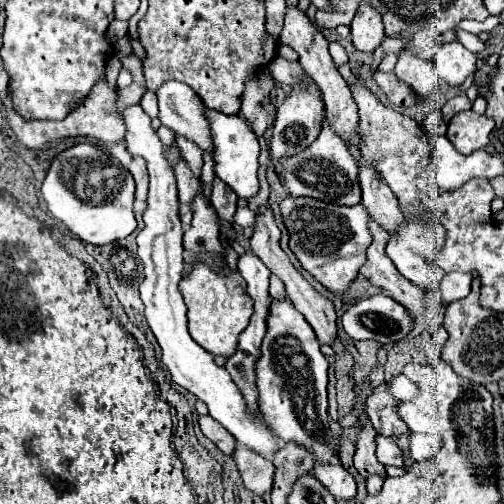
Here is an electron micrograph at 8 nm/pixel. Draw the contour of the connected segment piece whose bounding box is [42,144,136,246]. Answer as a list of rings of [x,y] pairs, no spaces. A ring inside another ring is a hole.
[[[76,144],[58,155],[58,160],[52,162],[52,166],[42,182],[42,196],[48,204],[48,210],[56,218],[60,218],[74,236],[78,236],[82,242],[92,244],[92,246],[112,244],[116,240],[130,236],[136,230],[134,184],[132,184],[132,176],[126,168],[122,168],[122,184],[118,184],[118,192],[114,192],[114,196],[110,196],[110,200],[106,200],[106,204],[98,204],[98,206],[78,200],[78,196],[74,196],[74,192],[70,192],[70,188],[66,188],[66,184],[62,184],[62,180],[60,180],[60,170],[66,160],[71,160],[69,163],[76,162],[74,158],[76,160],[102,160],[102,156],[108,156],[108,154],[92,144]]]

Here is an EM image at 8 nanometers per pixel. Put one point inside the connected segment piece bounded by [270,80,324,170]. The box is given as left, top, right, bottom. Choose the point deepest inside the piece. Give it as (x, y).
(299, 119)

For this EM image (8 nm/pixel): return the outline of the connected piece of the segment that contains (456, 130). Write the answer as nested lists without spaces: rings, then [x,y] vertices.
[[[472,110],[458,112],[448,124],[448,140],[462,154],[470,154],[488,144],[488,134],[494,128],[494,120],[480,116]]]

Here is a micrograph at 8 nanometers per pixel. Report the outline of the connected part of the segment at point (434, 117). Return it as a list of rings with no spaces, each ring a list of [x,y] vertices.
[[[436,110],[436,112],[430,112],[424,120],[424,128],[428,132],[428,136],[444,136],[446,134],[446,122],[442,118],[442,114]]]

